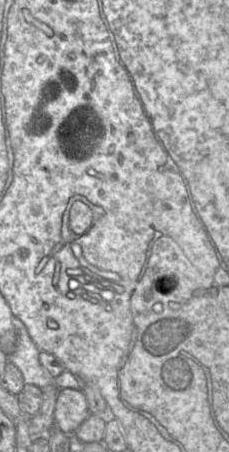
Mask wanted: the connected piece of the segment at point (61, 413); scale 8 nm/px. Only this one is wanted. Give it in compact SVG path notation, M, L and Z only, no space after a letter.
M62 388L58 392L54 410L54 426L66 434L73 434L88 417L86 397L81 389Z

